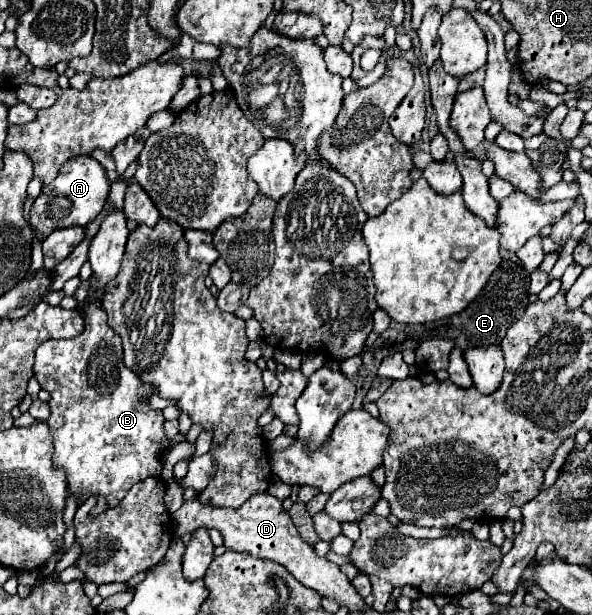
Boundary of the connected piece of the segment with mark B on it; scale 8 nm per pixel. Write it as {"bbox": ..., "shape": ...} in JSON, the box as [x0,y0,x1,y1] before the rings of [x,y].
{"bbox":[34,306,166,508],"shape":[[[92,306],[92,310],[88,310],[88,314],[84,314],[84,330],[76,336],[76,338],[68,338],[68,340],[48,340],[48,342],[42,342],[38,348],[36,348],[36,364],[34,364],[34,376],[36,380],[40,382],[42,390],[48,390],[50,392],[50,418],[48,418],[48,426],[52,430],[52,440],[54,440],[54,466],[62,468],[66,472],[66,478],[68,478],[68,490],[70,494],[80,494],[80,496],[104,496],[110,504],[110,508],[118,506],[120,500],[128,494],[128,490],[144,480],[144,478],[160,478],[160,472],[162,472],[162,454],[164,454],[164,440],[166,440],[166,434],[164,434],[164,418],[162,418],[162,410],[154,410],[150,408],[150,396],[156,392],[156,388],[152,388],[152,384],[146,384],[138,378],[138,374],[130,368],[124,366],[124,352],[122,352],[122,340],[120,336],[110,328],[108,324],[108,314],[102,310],[102,306]]]}

